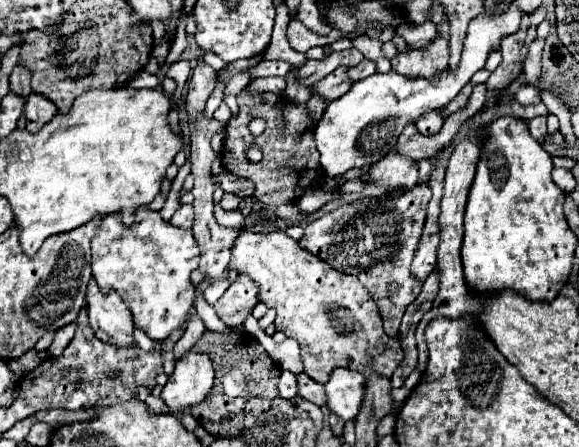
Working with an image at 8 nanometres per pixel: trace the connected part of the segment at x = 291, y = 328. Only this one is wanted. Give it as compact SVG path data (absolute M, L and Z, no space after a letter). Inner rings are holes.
M240 230L230 252L232 252L232 258L230 258L228 270L236 270L238 274L250 276L250 280L258 286L258 298L266 306L276 310L276 320L274 320L276 330L284 332L288 338L298 340L300 350L302 350L304 372L312 380L316 380L320 384L326 382L326 378L328 378L330 370L334 370L334 366L352 368L352 370L358 370L364 374L378 372L378 374L390 378L392 372L396 370L396 366L402 362L404 352L402 352L398 340L384 334L380 312L378 312L376 304L372 302L370 294L358 282L358 278L330 268L318 256L302 250L298 246L298 242L292 240L282 230L274 230L268 234Z

